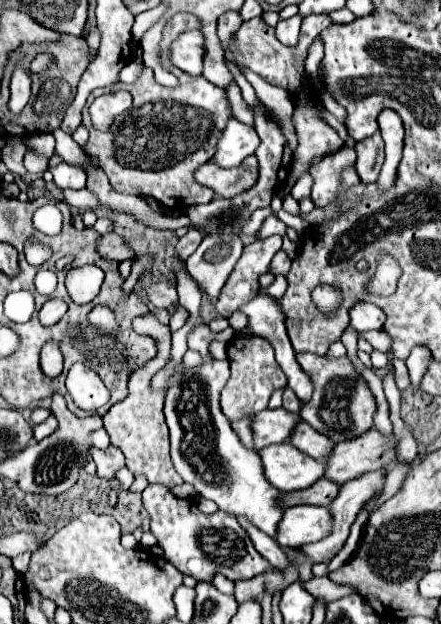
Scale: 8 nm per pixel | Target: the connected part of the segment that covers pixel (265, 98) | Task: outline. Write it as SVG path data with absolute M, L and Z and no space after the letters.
M245 68L245 78L255 88L259 100L267 106L267 110L277 118L277 122L281 122L289 148L291 148L291 152L295 152L295 148L297 148L297 134L295 134L295 126L293 126L293 108L295 106L293 106L289 94L277 86L267 84L259 74L255 74L247 68Z

